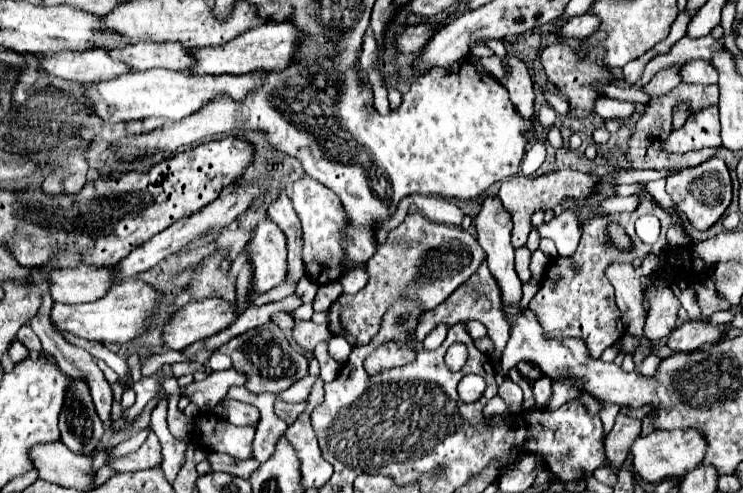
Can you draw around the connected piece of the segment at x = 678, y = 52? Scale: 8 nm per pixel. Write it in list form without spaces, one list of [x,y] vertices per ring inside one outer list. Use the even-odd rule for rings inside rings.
[[[685,36],[683,40],[679,40],[667,54],[655,56],[643,70],[639,82],[635,88],[645,88],[649,84],[649,80],[663,68],[669,68],[673,64],[685,64],[693,58],[703,58],[703,60],[711,60],[711,54],[715,52],[715,48],[719,48],[721,44],[715,44],[713,36],[705,36],[705,38],[689,38]]]

